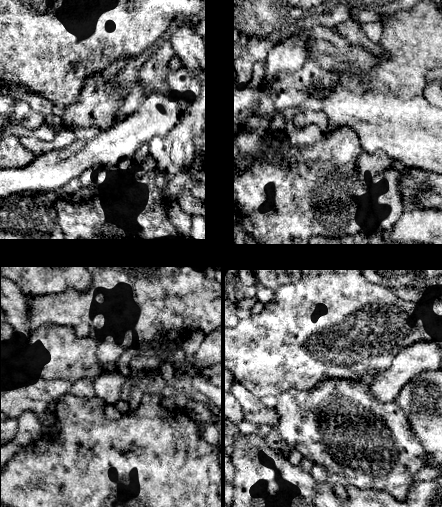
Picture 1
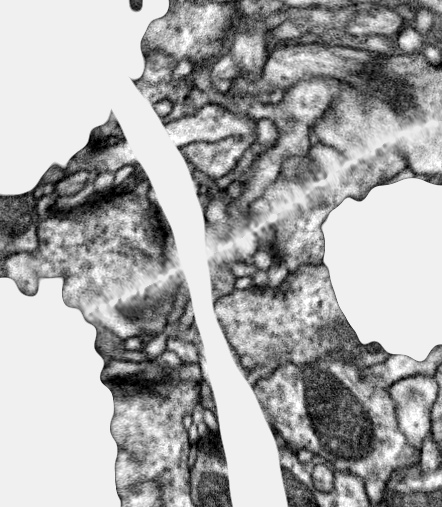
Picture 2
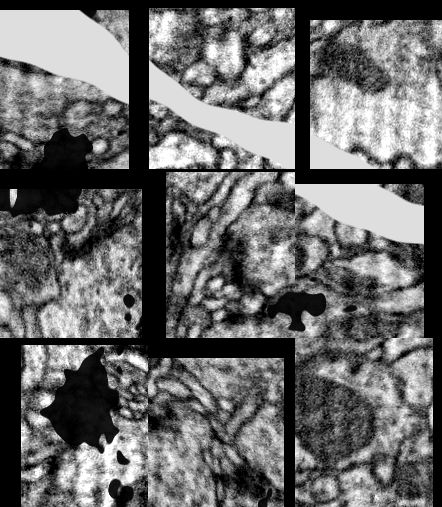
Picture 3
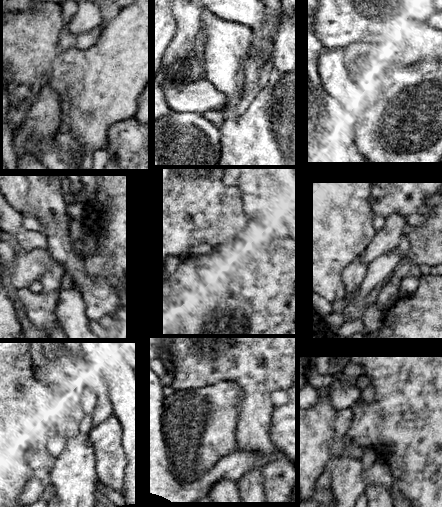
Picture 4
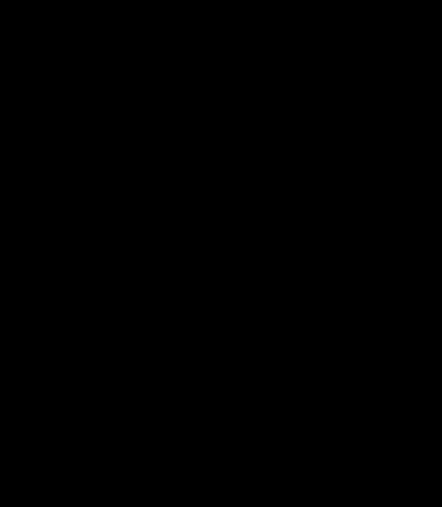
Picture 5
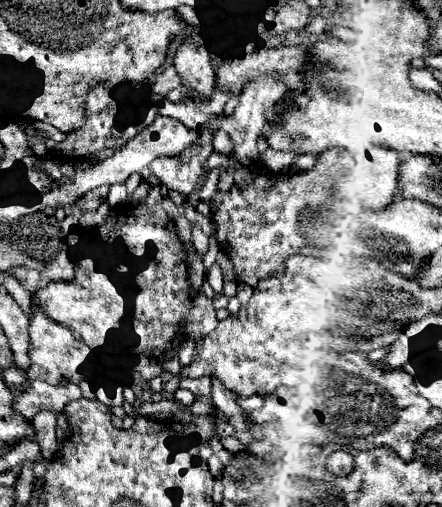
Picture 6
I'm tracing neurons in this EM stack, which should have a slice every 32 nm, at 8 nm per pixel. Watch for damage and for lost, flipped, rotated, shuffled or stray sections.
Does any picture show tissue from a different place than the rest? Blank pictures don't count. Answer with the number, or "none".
none

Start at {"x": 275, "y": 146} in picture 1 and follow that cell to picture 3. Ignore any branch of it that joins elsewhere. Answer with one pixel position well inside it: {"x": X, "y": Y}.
{"x": 279, "y": 248}

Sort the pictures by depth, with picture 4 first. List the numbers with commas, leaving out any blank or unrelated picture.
4, 1, 6, 2, 3

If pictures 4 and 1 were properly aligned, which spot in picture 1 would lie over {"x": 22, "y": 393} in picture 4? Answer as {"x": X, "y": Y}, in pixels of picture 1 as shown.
{"x": 69, "y": 70}

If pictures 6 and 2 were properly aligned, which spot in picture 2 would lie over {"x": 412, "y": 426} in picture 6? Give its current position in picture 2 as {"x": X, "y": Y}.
{"x": 383, "y": 464}

